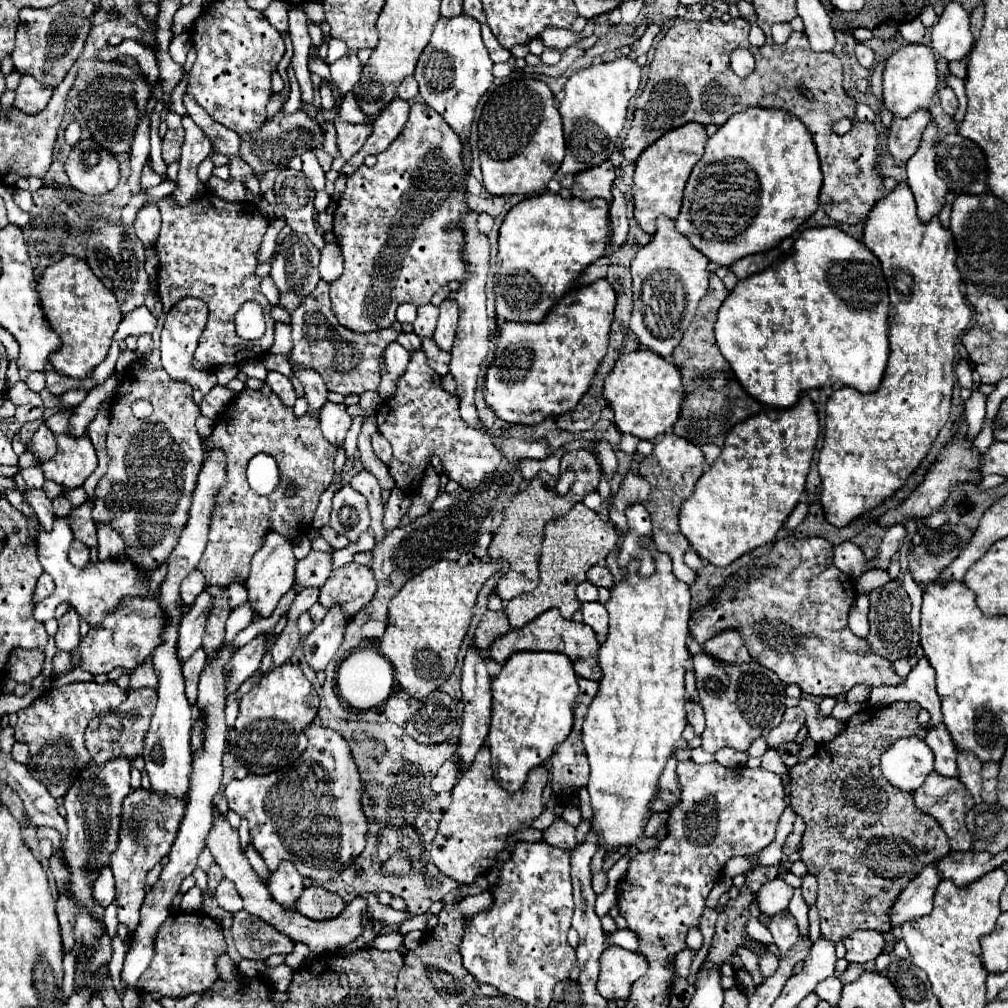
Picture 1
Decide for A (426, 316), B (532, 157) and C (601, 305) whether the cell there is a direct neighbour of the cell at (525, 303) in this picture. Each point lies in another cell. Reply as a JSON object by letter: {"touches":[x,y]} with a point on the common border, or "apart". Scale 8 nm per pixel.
{"A":"apart","B":{"touches":[538,194]},"C":{"touches":[544,316]}}

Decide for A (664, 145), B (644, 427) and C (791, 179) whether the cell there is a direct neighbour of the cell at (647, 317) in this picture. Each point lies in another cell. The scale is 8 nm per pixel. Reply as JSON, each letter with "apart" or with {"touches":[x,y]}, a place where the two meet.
{"A":{"touches":[656,220]},"B":{"touches":[655,352]},"C":{"touches":[691,243]}}

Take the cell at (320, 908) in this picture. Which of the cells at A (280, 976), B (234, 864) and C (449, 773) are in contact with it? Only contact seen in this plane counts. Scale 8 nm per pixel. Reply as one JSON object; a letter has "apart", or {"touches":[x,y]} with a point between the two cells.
{"A":"apart","B":{"touches":[319,920]},"C":"apart"}

